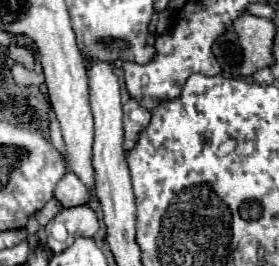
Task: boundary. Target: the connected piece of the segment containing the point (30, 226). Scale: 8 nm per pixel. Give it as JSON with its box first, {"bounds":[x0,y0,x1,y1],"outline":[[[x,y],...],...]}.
{"bounds":[26,198,66,234],"outline":[[[52,198],[36,216],[32,216],[30,220],[28,220],[28,224],[26,224],[26,230],[30,232],[30,234],[34,234],[36,230],[40,230],[40,228],[44,228],[62,208],[66,208],[66,206],[62,206],[56,198]]]}

